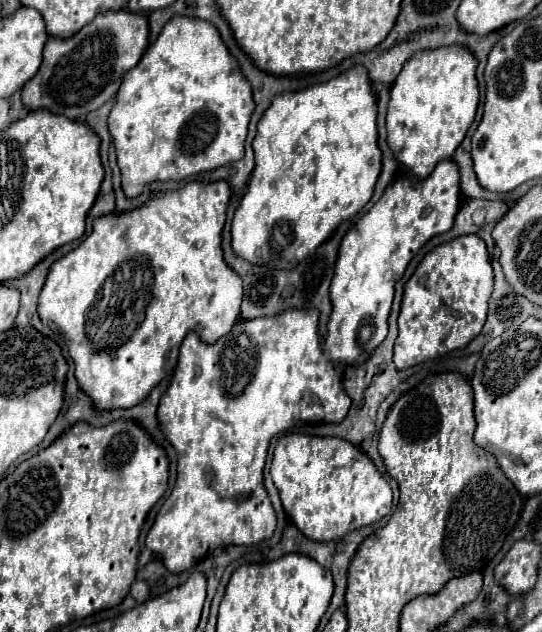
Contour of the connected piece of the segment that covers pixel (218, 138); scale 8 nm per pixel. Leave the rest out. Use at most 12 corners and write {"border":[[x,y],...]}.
{"border":[[173,17],[109,113],[121,187],[243,159],[251,85]]}

